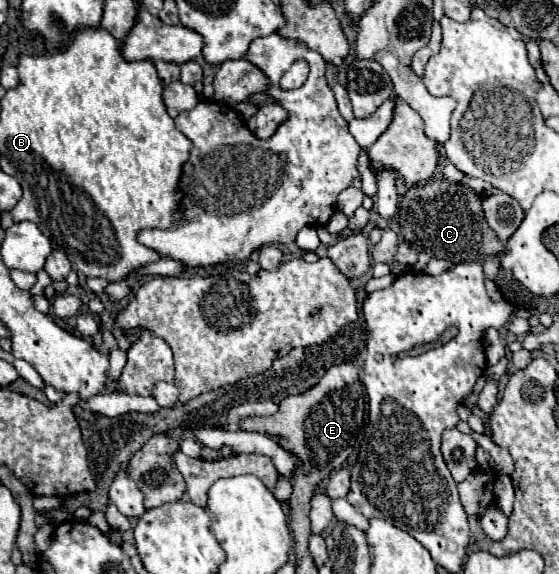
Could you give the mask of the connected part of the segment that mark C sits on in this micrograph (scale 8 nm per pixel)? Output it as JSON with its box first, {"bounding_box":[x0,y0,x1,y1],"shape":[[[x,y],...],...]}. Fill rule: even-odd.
{"bounding_box":[399,177,505,263],"shape":[[[441,177],[429,179],[425,185],[415,185],[403,195],[399,225],[405,241],[409,243],[411,239],[411,247],[425,251],[431,257],[447,259],[453,263],[473,261],[479,255],[499,253],[505,245],[497,241],[497,235],[493,233],[493,229],[489,229],[481,209],[481,197],[475,191],[465,189],[463,185],[451,183]]]}

